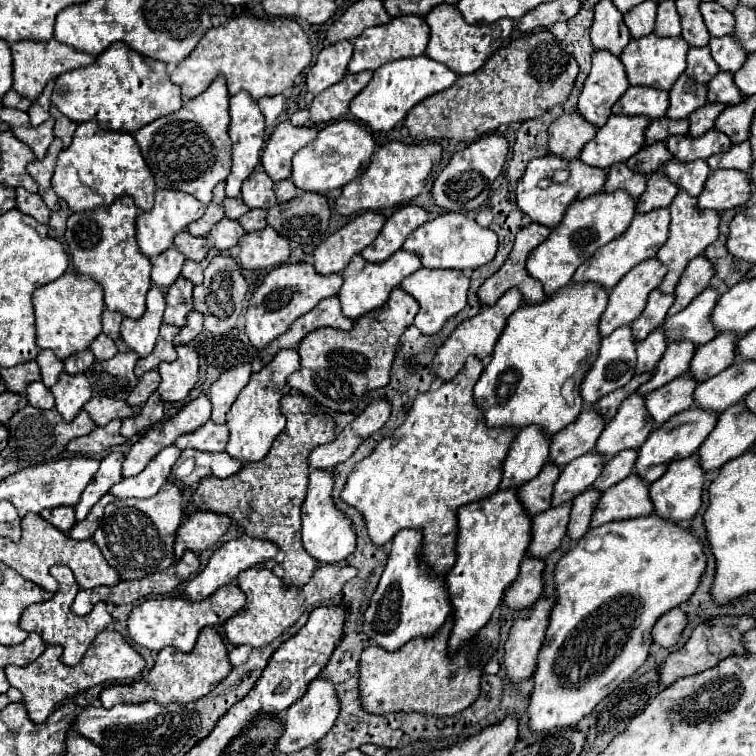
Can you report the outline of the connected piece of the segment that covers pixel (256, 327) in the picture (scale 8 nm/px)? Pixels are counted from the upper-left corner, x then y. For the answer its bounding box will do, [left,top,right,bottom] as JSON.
[246,262,342,350]

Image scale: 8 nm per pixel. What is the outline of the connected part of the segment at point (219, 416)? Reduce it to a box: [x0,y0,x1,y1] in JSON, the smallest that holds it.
[208,362,252,424]

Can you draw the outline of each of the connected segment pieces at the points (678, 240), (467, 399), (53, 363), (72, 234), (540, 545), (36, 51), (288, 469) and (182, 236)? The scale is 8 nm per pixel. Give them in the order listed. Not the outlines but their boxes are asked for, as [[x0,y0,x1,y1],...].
[[656,190,720,294],[342,356,516,574],[36,350,64,388],[66,196,150,320],[528,502,572,558],[10,38,94,102],[196,392,336,586],[174,232,208,262]]

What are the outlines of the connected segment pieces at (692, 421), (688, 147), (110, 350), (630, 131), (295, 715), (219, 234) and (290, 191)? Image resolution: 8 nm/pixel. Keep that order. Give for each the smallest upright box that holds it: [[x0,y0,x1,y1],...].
[[636,408,718,482],[666,130,730,162],[90,334,118,360],[580,114,650,168],[276,678,340,754],[210,218,244,252],[274,180,298,202]]

